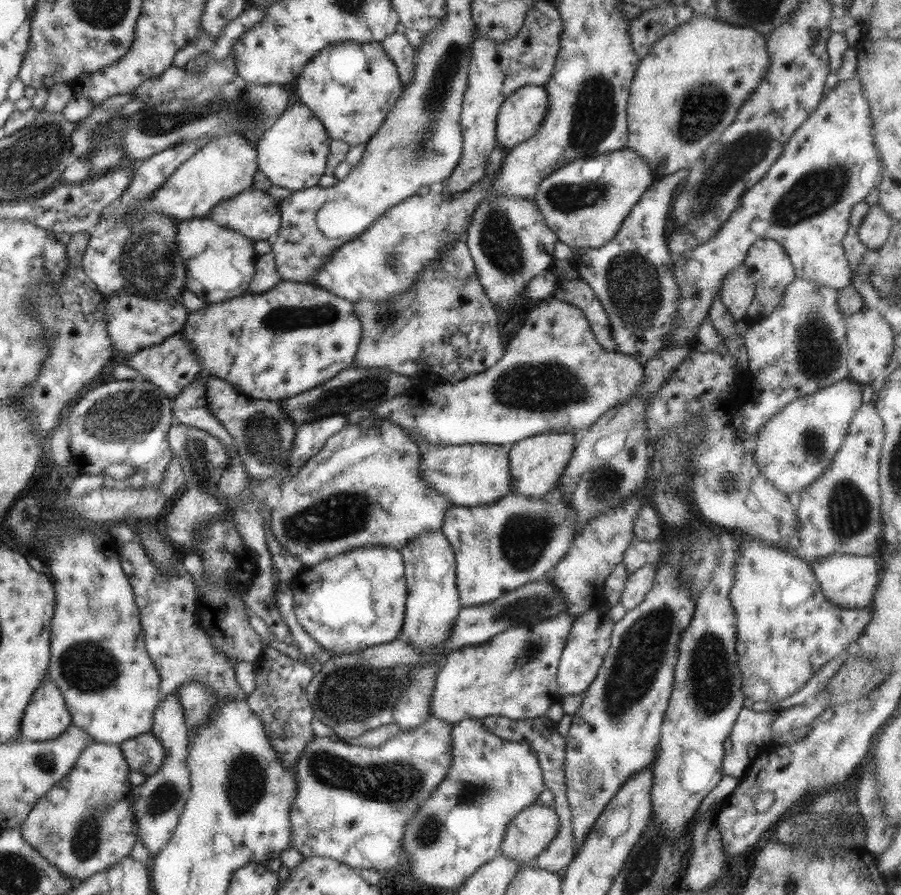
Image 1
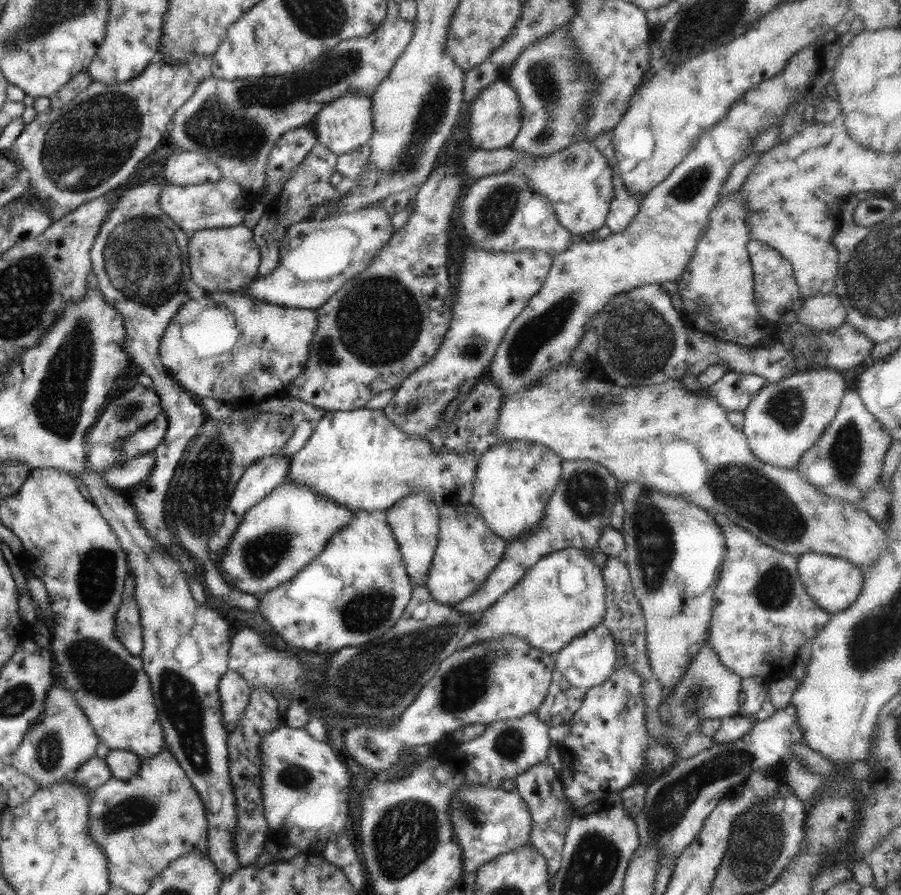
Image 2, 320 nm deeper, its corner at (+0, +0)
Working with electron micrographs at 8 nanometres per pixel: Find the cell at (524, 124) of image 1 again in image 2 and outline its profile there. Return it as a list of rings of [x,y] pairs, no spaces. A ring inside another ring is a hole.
[[[506,80],[492,81],[478,94],[478,100],[470,106],[470,118],[466,124],[468,146],[471,149],[496,150],[510,147],[522,128],[522,103],[518,101],[518,93]]]

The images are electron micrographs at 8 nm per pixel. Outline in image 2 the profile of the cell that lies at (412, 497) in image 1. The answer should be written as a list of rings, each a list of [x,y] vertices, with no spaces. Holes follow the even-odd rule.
[[[285,481],[244,513],[225,555],[219,557],[219,570],[237,590],[263,599],[266,592],[286,584],[312,563],[331,536],[357,512],[322,498],[307,484]]]

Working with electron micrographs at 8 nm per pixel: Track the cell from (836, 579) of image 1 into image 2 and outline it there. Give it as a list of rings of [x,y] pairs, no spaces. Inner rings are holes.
[[[805,552],[798,556],[797,569],[800,573],[800,581],[806,593],[810,595],[810,599],[830,614],[837,614],[849,608],[862,591],[864,572],[847,559],[818,552]]]

